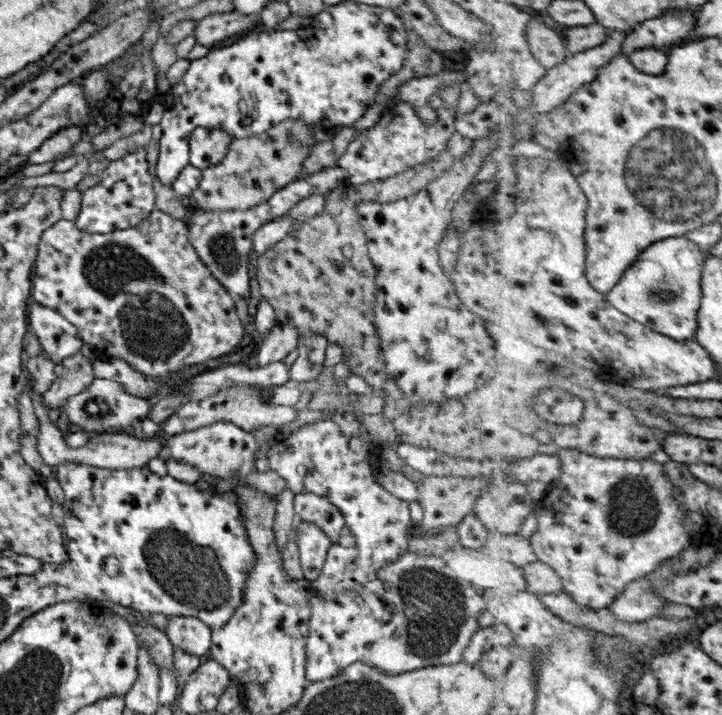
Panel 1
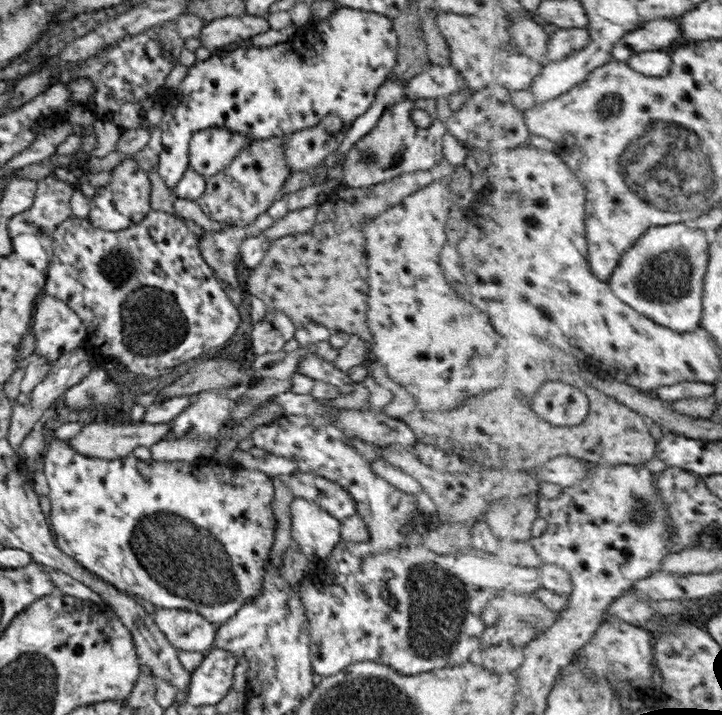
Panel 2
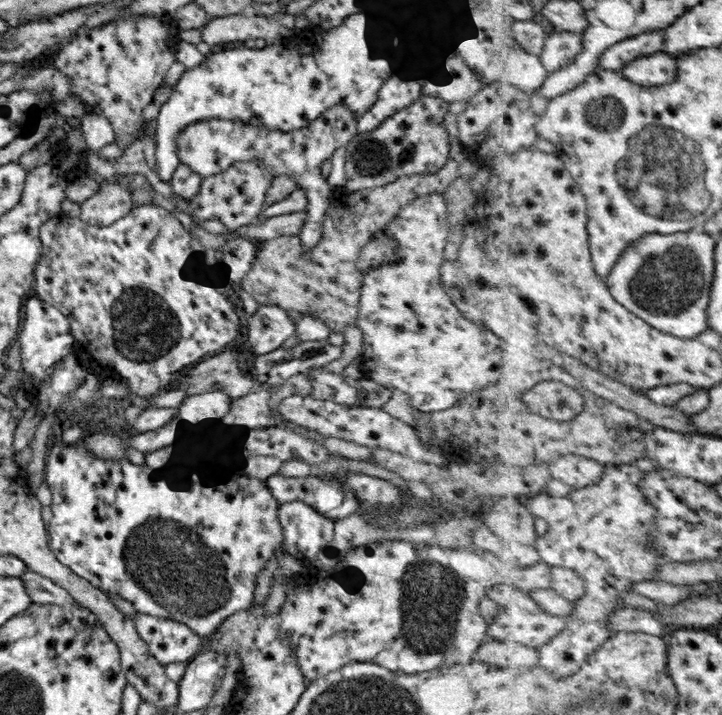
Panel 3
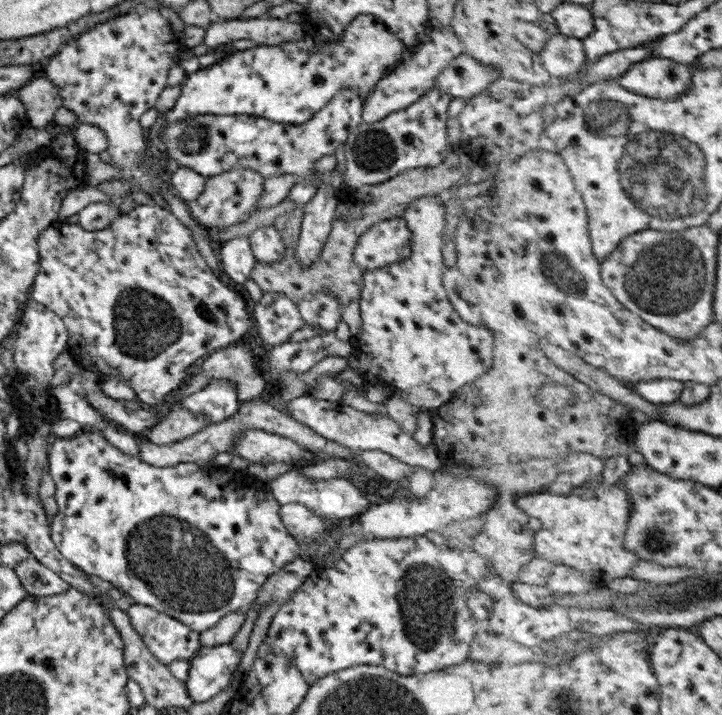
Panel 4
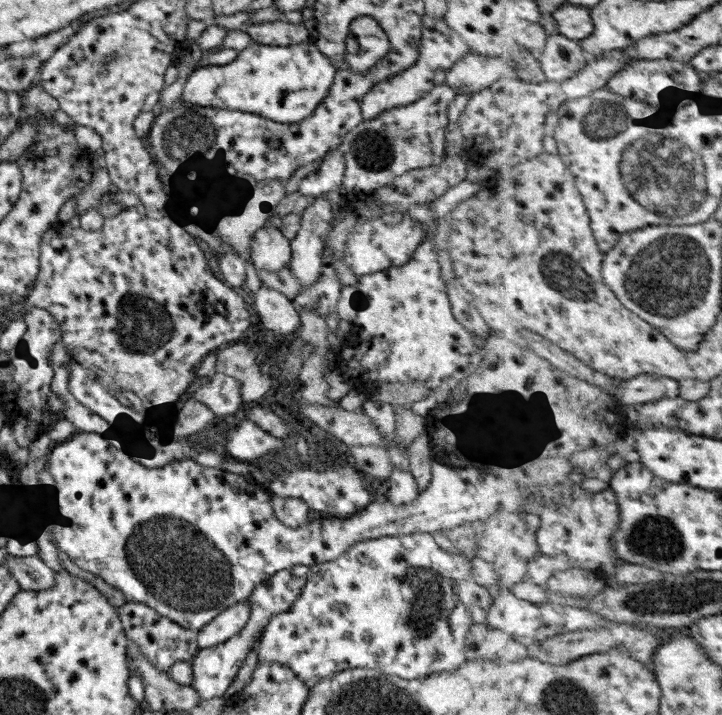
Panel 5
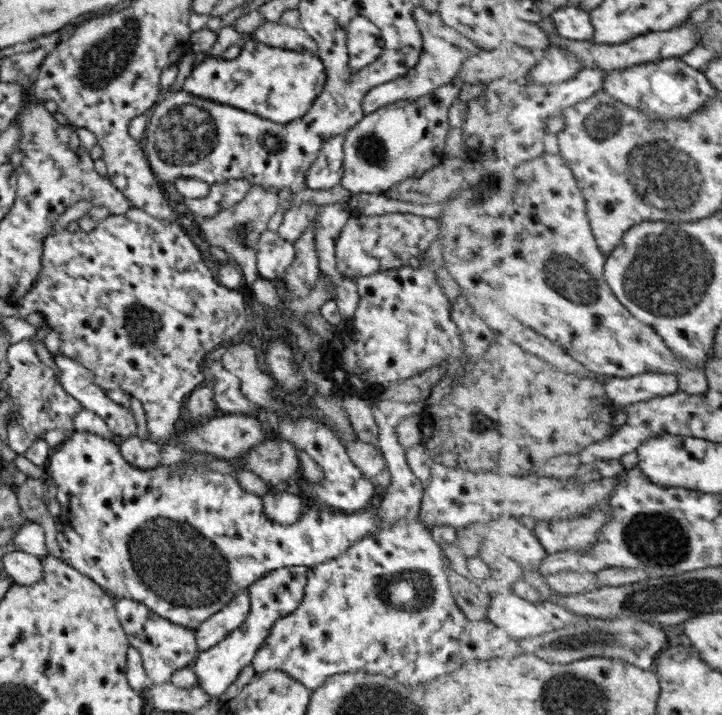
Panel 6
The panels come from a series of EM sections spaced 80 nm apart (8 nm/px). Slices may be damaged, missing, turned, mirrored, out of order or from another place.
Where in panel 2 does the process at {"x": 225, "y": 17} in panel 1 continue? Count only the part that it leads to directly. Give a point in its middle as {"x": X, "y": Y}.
{"x": 216, "y": 33}

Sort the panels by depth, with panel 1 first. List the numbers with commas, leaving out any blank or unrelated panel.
1, 2, 3, 4, 5, 6

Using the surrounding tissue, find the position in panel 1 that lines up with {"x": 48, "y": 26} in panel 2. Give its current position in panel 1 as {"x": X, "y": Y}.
{"x": 54, "y": 29}

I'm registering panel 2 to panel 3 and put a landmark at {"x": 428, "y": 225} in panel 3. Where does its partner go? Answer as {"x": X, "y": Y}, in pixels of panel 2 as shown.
{"x": 425, "y": 221}

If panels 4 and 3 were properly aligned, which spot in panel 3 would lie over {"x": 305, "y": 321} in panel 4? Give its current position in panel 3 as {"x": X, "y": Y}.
{"x": 298, "y": 326}

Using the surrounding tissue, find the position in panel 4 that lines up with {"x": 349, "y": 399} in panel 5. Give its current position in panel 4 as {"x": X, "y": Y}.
{"x": 349, "y": 399}

